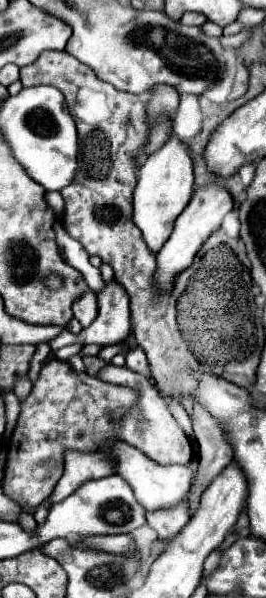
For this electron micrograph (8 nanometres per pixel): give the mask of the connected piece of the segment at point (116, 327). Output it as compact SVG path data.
M111 281L105 285L103 291L97 293L97 303L99 303L99 315L97 319L83 329L79 335L73 335L65 329L65 333L61 333L61 337L55 337L49 347L53 351L65 347L65 345L117 345L121 341L125 341L125 337L129 335L131 329L131 321L129 321L129 297L125 297L125 289Z

